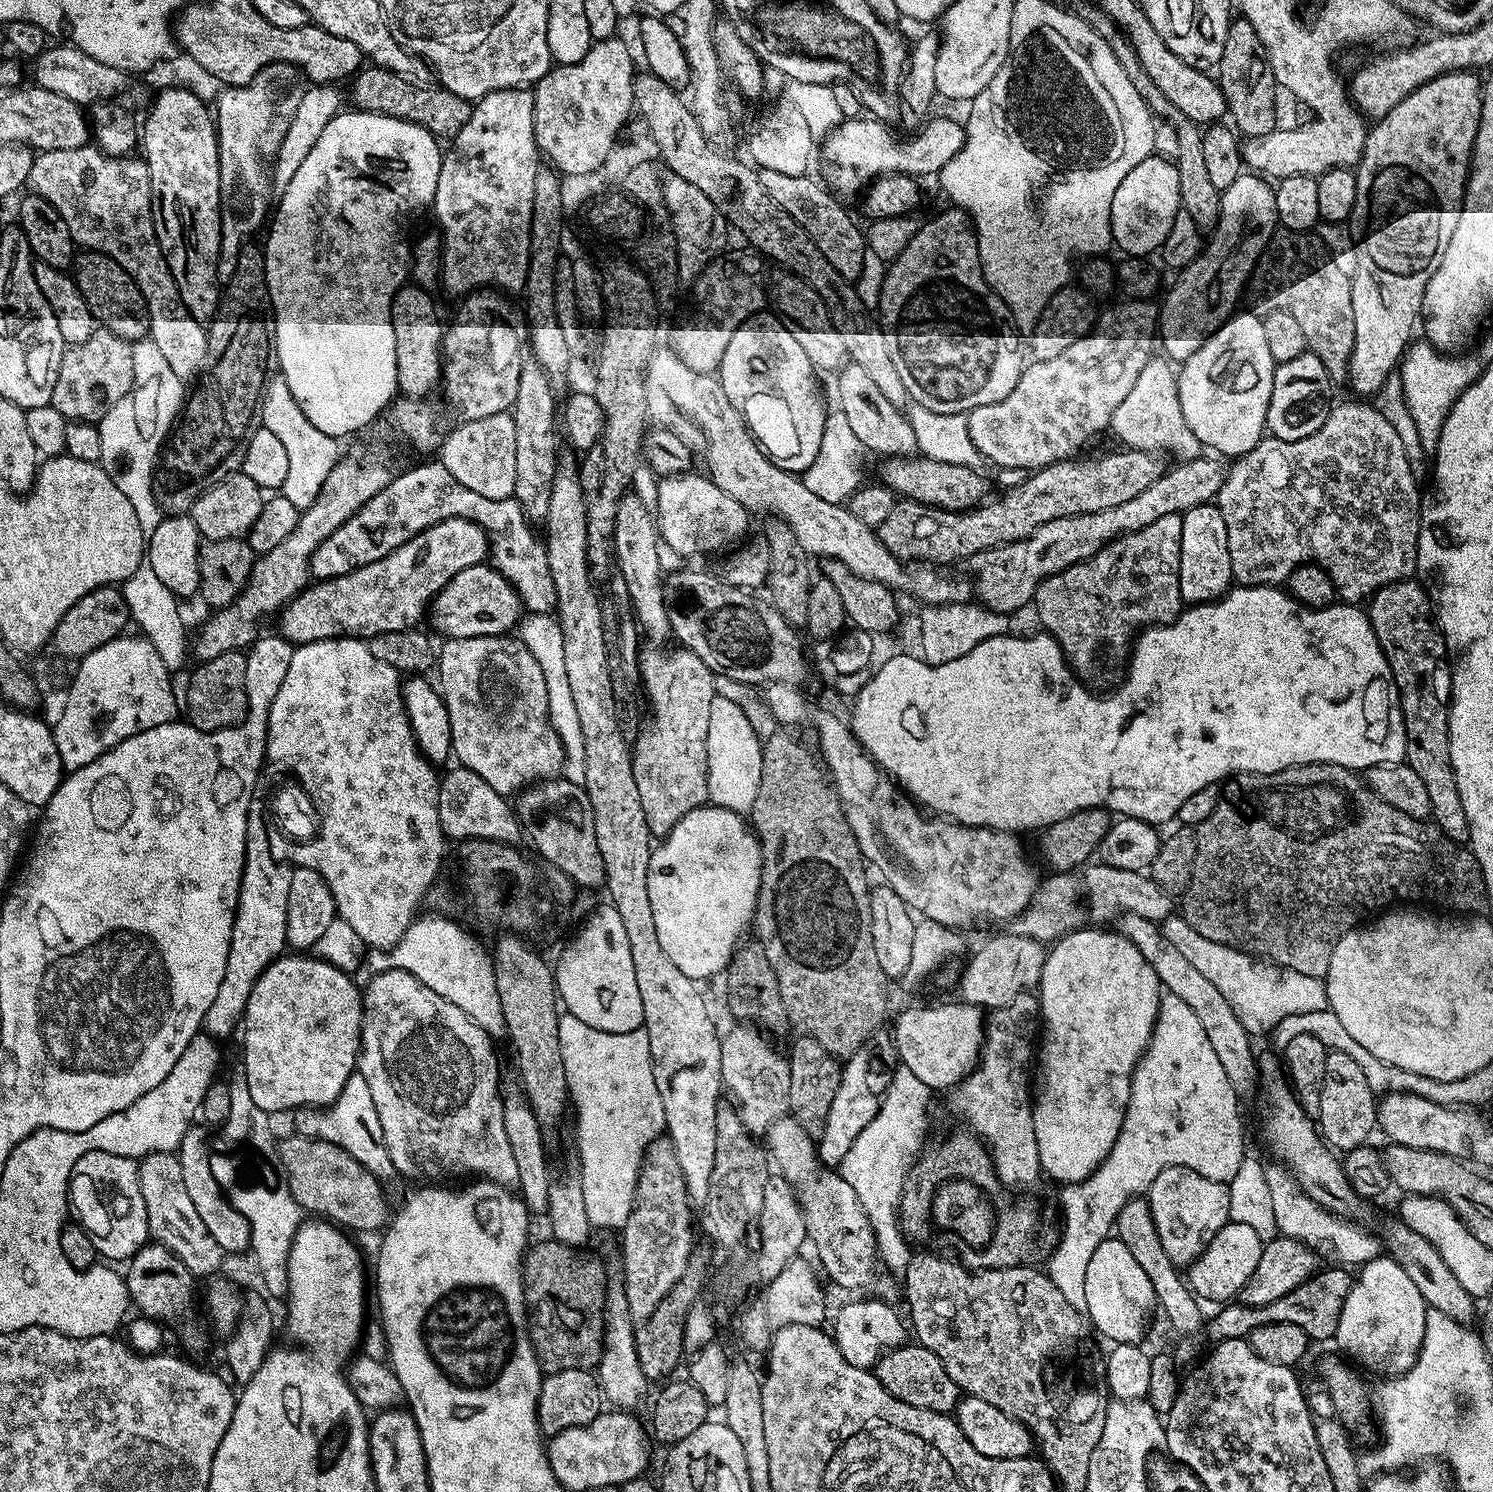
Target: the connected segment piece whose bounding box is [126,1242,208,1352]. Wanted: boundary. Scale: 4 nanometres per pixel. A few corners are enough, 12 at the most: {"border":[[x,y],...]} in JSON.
{"border":[[149,1242],[127,1261],[128,1299],[141,1317],[184,1324],[180,1344],[208,1344],[192,1316],[197,1277]]}

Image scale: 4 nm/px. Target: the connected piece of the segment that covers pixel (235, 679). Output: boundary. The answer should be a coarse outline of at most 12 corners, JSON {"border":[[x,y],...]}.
{"border":[[246,655],[195,665],[182,704],[203,732],[244,720]]}

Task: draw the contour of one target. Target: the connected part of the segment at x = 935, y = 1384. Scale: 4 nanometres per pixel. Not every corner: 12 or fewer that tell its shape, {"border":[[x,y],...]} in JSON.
{"border":[[905,1342],[874,1365],[915,1408],[952,1414],[959,1386],[938,1354]]}

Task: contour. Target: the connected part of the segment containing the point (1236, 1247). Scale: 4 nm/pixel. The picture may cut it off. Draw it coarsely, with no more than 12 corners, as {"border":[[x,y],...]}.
{"border":[[1231,1222],[1186,1269],[1204,1302],[1239,1297],[1265,1241]]}

